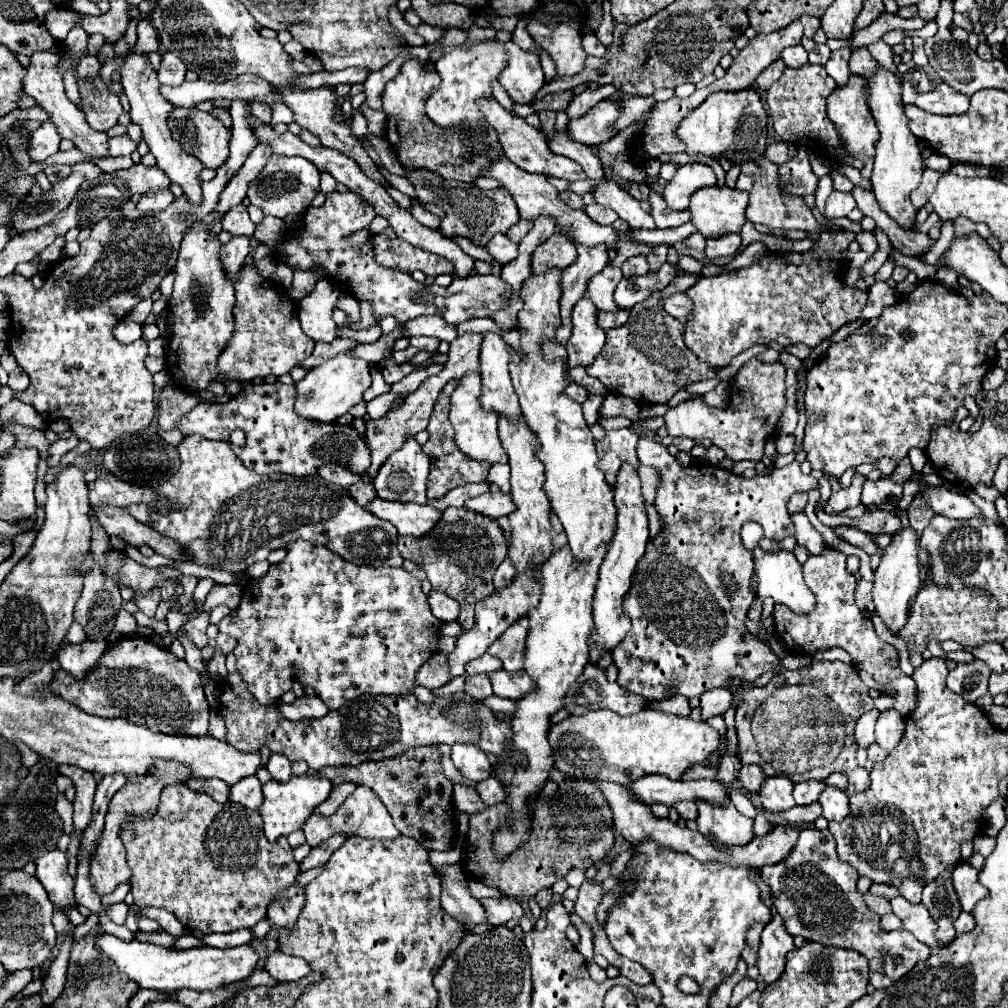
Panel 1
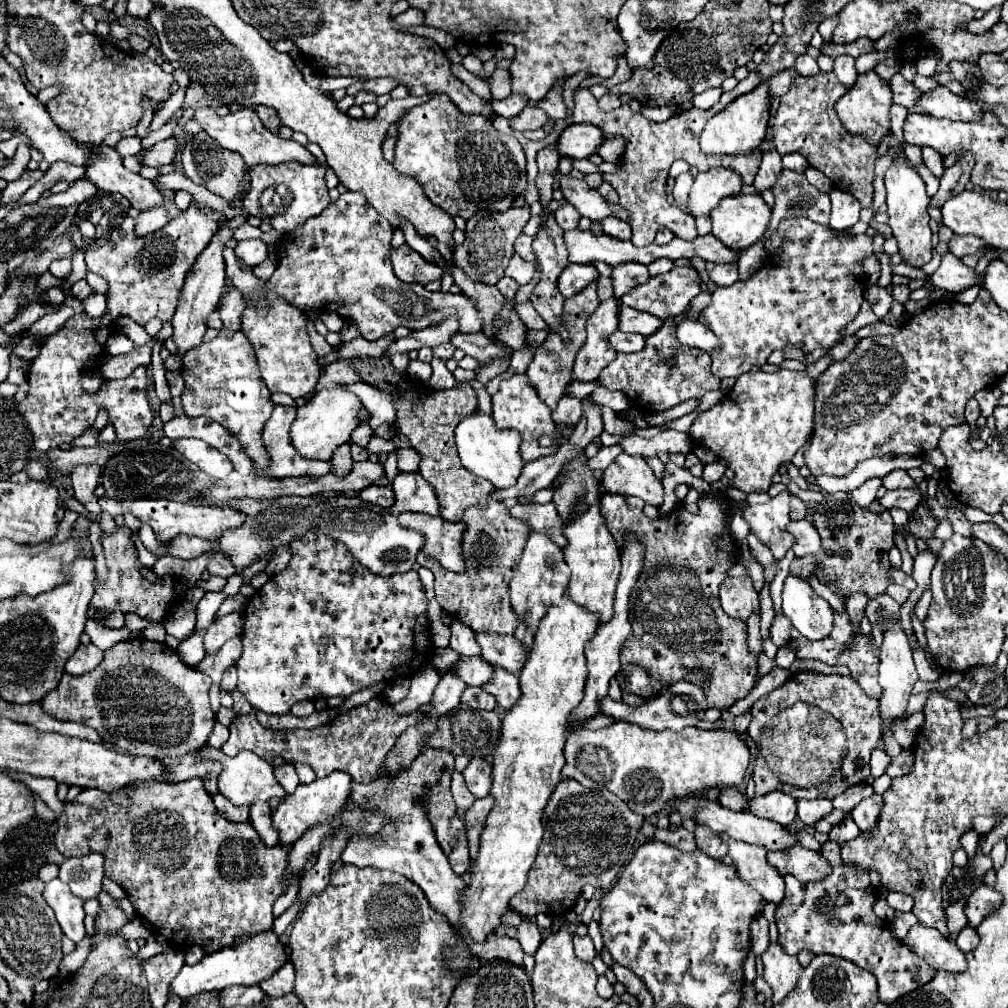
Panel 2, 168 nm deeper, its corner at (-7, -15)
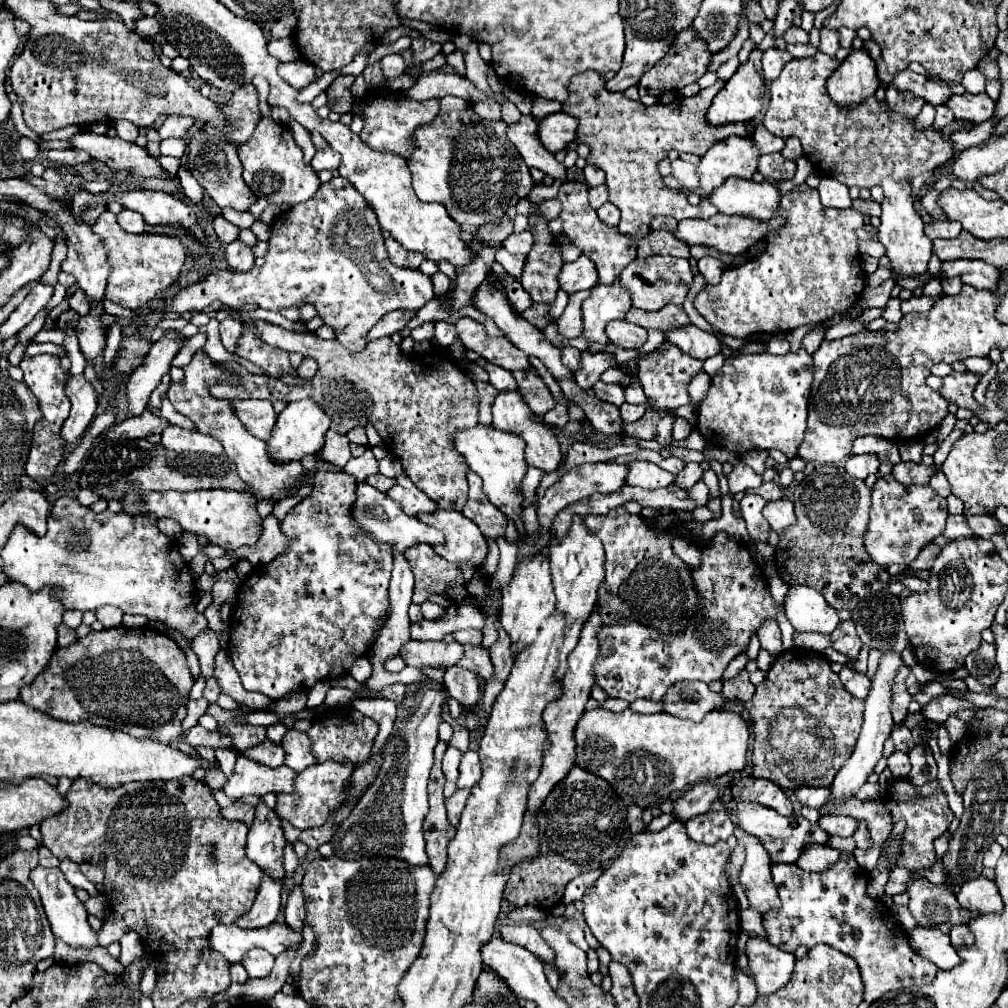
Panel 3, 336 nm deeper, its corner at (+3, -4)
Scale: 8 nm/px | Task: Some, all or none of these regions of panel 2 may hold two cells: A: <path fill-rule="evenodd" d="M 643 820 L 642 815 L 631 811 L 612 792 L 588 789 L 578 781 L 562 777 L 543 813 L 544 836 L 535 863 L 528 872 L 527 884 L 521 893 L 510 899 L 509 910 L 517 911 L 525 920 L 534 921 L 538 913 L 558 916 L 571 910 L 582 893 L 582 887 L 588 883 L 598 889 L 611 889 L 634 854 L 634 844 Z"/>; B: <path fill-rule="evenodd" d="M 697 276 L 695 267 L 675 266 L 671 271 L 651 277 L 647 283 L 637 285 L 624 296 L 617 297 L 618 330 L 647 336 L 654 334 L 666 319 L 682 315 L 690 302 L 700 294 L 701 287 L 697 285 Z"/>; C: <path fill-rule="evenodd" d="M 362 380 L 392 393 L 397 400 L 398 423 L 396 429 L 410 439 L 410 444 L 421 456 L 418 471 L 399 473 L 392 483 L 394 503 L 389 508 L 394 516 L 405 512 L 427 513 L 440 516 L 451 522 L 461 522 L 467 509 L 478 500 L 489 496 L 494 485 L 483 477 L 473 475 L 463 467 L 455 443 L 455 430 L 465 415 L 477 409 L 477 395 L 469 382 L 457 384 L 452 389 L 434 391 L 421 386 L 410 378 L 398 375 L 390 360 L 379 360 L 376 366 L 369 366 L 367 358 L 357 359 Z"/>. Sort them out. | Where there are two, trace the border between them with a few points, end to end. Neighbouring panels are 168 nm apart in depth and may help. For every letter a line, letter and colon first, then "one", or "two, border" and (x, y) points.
A: one
B: two, border (620, 297), (620, 301), (626, 306), (637, 311), (649, 312), (663, 321)
C: two, border (418, 470), (419, 474), (435, 492), (439, 515)

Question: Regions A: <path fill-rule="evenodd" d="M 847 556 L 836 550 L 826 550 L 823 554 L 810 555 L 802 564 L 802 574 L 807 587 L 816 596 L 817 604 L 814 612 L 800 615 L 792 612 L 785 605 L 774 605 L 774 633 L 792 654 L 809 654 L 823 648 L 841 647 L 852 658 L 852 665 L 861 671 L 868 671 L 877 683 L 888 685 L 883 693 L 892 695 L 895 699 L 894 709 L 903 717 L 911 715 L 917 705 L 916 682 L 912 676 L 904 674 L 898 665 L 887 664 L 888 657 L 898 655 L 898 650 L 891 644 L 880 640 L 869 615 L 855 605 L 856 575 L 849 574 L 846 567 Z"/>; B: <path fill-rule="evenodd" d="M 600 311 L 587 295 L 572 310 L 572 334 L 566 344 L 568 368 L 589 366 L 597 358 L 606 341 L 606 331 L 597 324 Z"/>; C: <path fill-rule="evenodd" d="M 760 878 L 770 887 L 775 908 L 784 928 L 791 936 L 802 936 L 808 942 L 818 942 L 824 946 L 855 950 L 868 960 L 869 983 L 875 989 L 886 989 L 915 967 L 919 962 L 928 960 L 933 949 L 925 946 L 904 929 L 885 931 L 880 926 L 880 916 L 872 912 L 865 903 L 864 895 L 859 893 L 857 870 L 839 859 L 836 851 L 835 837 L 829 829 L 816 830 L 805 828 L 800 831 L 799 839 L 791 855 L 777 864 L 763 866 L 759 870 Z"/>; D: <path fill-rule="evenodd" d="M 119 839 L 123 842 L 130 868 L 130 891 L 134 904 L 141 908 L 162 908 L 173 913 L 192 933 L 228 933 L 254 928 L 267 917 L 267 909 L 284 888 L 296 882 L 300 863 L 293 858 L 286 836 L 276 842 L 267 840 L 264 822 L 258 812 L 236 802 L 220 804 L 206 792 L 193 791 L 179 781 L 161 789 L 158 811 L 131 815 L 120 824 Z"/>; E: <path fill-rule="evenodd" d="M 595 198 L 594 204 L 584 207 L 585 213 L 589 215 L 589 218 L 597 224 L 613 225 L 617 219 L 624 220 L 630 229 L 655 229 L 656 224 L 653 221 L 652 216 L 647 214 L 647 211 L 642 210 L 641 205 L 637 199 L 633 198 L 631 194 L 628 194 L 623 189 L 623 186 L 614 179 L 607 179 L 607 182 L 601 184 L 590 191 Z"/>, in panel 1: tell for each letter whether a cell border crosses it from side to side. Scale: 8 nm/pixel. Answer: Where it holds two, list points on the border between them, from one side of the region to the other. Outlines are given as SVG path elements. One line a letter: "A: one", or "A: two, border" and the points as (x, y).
A: one
B: one
C: one
D: one
E: two, border (595, 203), (611, 208), (619, 218)

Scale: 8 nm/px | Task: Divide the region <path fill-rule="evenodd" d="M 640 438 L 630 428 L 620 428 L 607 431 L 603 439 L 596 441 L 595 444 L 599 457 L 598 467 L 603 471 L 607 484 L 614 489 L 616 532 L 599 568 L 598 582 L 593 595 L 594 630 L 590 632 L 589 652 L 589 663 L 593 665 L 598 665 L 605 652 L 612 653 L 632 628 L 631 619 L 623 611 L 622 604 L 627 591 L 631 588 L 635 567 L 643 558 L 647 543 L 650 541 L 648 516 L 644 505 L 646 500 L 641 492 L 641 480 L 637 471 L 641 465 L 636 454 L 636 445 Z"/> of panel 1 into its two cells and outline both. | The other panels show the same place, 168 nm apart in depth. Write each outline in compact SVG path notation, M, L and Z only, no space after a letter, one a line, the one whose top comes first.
M620 428L607 431L603 439L596 441L598 467L603 471L605 481L612 488L623 464L629 464L636 470L640 468L641 463L636 454L636 445L640 438L630 428Z
M623 464L616 477L613 487L616 509L616 532L608 546L607 555L601 563L598 571L598 582L593 595L592 615L594 630L590 632L589 663L598 665L605 652L612 650L624 640L631 631L631 619L623 611L622 604L625 595L632 584L632 576L639 560L643 558L647 543L650 541L647 513L645 513L643 493L641 492L641 480L638 471L629 464Z

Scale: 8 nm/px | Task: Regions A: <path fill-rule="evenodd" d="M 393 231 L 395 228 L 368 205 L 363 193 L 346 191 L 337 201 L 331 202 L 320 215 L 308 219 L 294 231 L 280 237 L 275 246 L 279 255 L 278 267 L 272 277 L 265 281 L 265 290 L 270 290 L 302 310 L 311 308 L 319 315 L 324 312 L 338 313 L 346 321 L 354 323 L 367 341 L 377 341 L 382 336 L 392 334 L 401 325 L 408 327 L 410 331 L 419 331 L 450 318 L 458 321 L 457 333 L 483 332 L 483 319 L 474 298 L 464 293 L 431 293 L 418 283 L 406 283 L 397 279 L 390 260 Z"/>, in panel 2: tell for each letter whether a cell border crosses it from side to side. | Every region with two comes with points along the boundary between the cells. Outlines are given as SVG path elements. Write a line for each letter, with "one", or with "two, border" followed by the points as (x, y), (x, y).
A: one

